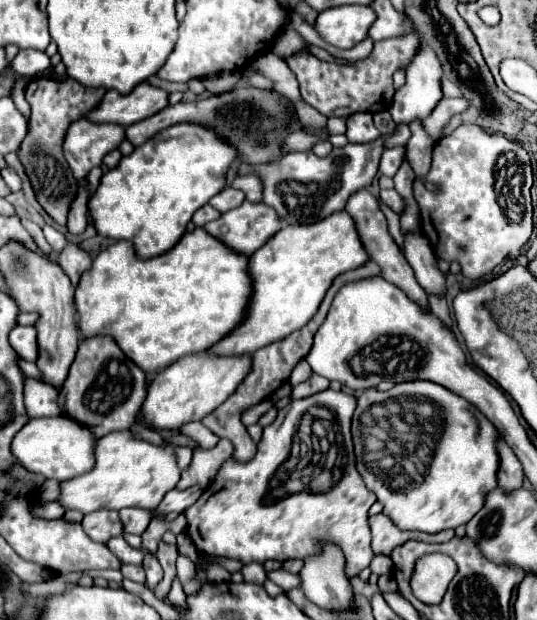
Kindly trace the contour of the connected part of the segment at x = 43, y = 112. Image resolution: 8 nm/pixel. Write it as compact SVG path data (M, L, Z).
M33 77L27 83L25 89L25 99L31 105L31 123L29 123L29 133L21 143L19 149L19 159L25 165L25 171L33 183L37 201L41 193L41 207L59 223L67 223L67 211L77 195L77 181L71 175L71 169L67 167L63 155L61 155L61 141L63 135L69 127L69 123L77 121L83 113L89 109L94 109L103 98L101 87L85 87L79 81L67 77L65 81L55 81L47 77Z

